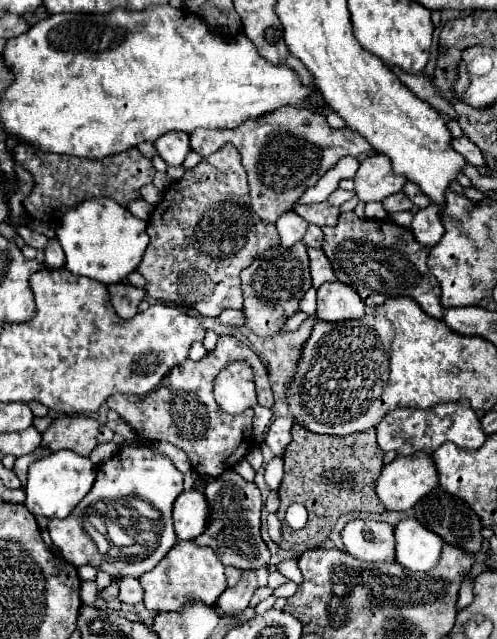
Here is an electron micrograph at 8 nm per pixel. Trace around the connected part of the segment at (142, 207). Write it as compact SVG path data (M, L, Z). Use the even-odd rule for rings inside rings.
M135 200L135 204L131 204L129 210L131 210L137 218L141 218L141 220L149 220L149 214L151 214L153 206L147 204L145 200Z

